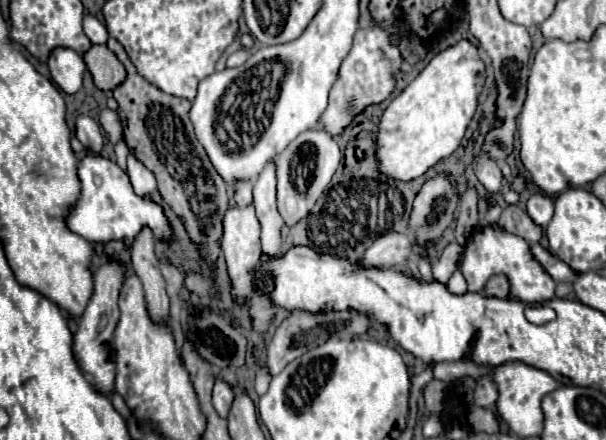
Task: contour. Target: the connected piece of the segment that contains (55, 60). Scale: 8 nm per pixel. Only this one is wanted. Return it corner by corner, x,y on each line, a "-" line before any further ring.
56,48
48,58
52,80
64,94
76,94
84,86
86,66
80,64
80,58
82,56
70,48

